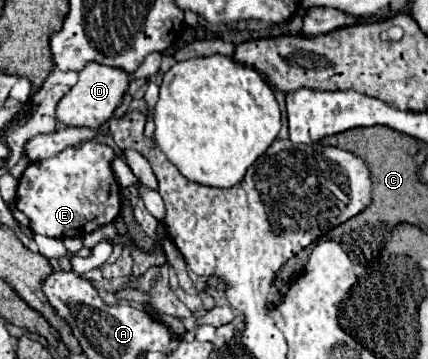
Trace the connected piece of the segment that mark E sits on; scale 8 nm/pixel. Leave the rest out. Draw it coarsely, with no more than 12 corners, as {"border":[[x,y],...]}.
{"border":[[109,145],[31,163],[33,233],[83,237],[119,215]]}

